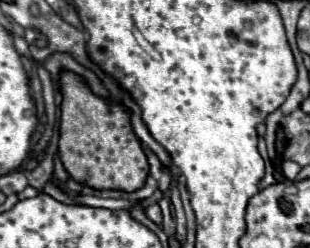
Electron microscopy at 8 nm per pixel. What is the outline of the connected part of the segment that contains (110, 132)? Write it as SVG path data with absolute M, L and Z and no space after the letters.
M68 69L60 71L60 93L62 115L58 155L68 175L94 189L140 189L148 175L148 159L140 139L134 135L128 107L94 95L82 77Z

